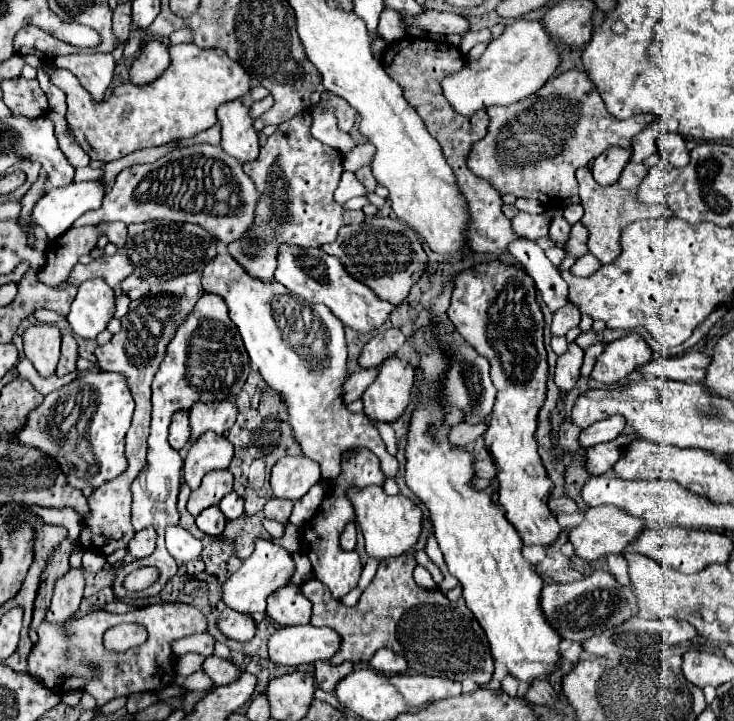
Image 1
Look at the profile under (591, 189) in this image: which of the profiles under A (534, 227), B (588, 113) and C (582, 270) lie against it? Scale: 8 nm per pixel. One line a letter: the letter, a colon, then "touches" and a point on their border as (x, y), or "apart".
A: apart
B: touches (577, 182)
C: touches (595, 256)

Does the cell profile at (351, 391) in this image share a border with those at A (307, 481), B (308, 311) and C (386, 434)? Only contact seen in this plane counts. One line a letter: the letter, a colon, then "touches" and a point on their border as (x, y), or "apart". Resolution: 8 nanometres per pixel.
A: apart
B: touches (341, 391)
C: apart

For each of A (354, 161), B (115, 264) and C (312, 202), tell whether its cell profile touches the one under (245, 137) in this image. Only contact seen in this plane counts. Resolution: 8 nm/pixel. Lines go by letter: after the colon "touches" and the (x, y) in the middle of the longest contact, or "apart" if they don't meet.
A: apart
B: apart
C: touches (254, 159)

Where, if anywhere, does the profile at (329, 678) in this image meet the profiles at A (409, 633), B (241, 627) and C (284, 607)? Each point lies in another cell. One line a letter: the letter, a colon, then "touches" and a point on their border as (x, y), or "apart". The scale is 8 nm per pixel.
A: touches (341, 662)
B: apart
C: apart

